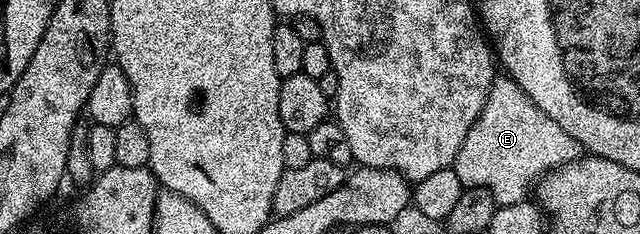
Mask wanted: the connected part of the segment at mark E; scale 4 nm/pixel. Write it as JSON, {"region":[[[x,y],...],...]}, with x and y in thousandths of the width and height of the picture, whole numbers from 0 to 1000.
{"region":[[[780,325],[769,350],[758,444],[714,650],[708,722],[725,803],[758,803],[780,880],[794,880],[819,859],[838,765],[856,726],[889,701],[906,658],[905,607],[870,513],[852,496],[800,333]]]}

